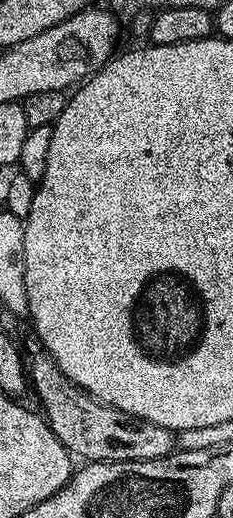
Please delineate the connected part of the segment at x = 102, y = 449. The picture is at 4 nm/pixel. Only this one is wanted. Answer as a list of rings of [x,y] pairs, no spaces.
[[[38,351],[26,358],[29,385],[39,400],[38,408],[47,425],[61,439],[68,453],[84,462],[93,461],[162,461],[176,452],[177,437],[174,432],[157,423],[149,423],[140,417],[131,417],[120,409],[105,405],[88,395],[86,389],[74,385],[57,367],[46,351]]]

